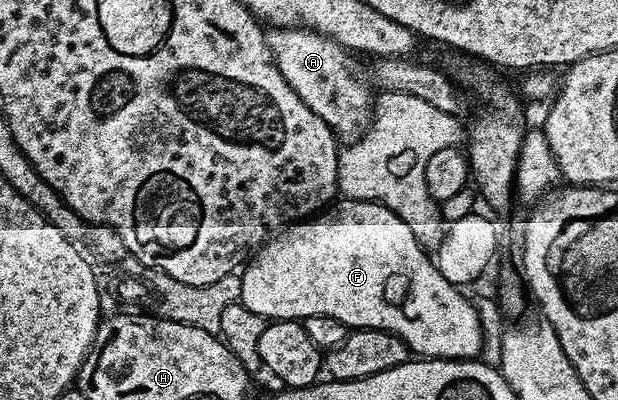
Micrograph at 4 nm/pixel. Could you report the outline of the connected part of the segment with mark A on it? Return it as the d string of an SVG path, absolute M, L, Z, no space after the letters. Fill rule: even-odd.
M272 27L266 33L267 45L285 82L325 122L340 141L359 139L373 119L373 88L359 73L359 64L348 49L336 40L312 32L310 28ZM271 31L271 32L270 32ZM355 59L355 60L354 60ZM367 84L368 85L367 85Z

